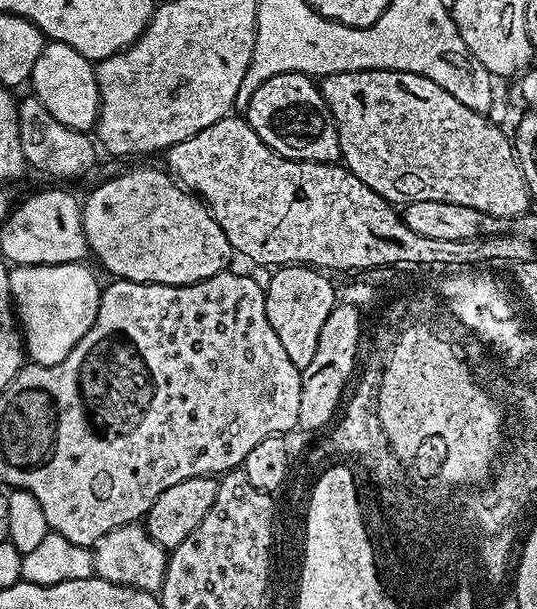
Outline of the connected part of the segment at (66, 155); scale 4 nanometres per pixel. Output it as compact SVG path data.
M33 94L19 100L19 121L21 122L21 150L27 159L28 169L56 176L56 181L75 180L83 176L95 164L97 144L88 133L78 132L53 118L45 106Z

